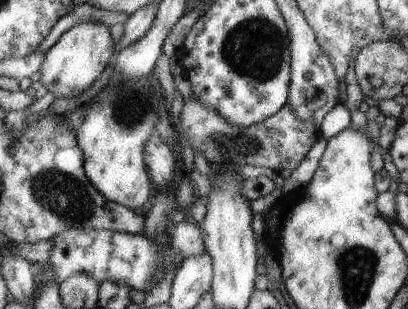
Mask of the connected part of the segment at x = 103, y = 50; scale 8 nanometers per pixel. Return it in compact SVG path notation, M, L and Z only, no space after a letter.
M93 21L77 24L48 50L41 70L41 80L55 96L77 98L101 76L116 52L111 28Z

